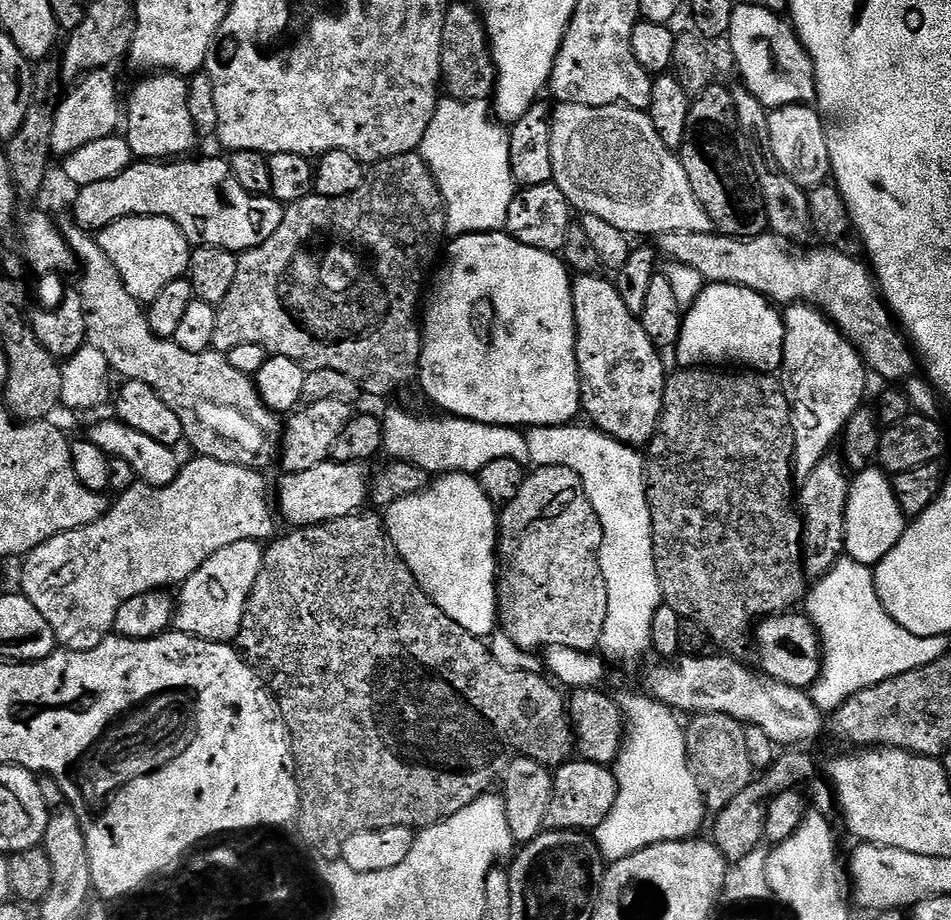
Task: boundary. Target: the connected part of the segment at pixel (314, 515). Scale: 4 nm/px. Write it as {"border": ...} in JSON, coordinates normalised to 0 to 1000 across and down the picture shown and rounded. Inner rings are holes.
{"border":[[[346,498],[341,504],[328,508],[326,511],[317,513],[304,513],[295,516],[294,532],[289,532],[288,539],[292,545],[292,557],[299,565],[308,575],[325,574],[339,567],[347,567],[351,563],[364,563],[373,561],[388,547],[389,543],[389,523],[393,516],[392,510],[387,510],[386,503],[377,504],[376,502],[355,502]]]}

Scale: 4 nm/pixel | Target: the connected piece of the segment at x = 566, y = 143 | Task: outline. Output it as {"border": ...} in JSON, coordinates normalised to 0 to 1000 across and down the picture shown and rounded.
{"border":[[[586,112],[580,124],[578,172],[580,199],[595,211],[607,232],[633,237],[633,241],[641,241],[641,246],[666,258],[692,259],[701,252],[750,251],[749,238],[731,213],[714,168],[692,150],[685,125],[676,117],[660,117],[657,113],[608,115]]]}

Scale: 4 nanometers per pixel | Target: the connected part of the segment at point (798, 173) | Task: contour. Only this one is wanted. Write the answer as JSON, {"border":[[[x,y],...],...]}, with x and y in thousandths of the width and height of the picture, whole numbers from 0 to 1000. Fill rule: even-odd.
{"border":[[[832,113],[825,117],[813,117],[808,125],[808,157],[821,188],[830,191],[840,204],[855,207],[875,186],[873,159],[869,154],[866,128],[857,116],[849,113]]]}

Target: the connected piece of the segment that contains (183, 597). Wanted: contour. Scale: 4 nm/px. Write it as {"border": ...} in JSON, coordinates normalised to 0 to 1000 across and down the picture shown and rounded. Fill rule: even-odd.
{"border":[[[267,587],[246,589],[246,593],[237,593],[229,602],[217,607],[195,635],[188,636],[189,649],[186,647],[183,652],[181,683],[208,696],[224,696],[227,700],[247,697],[252,690],[259,654],[267,641],[277,610],[278,596]]]}

